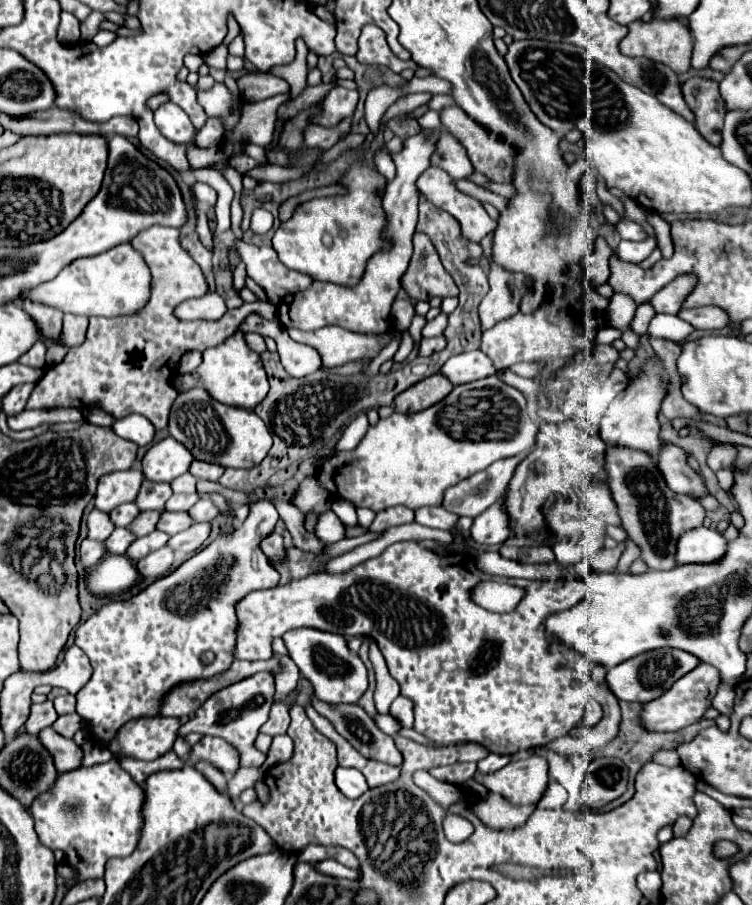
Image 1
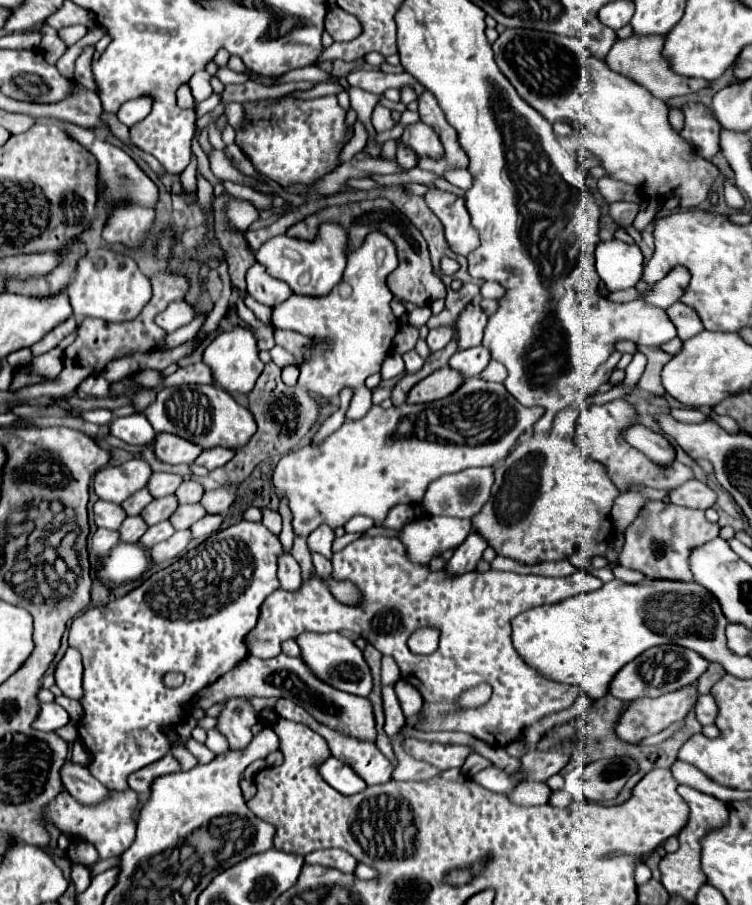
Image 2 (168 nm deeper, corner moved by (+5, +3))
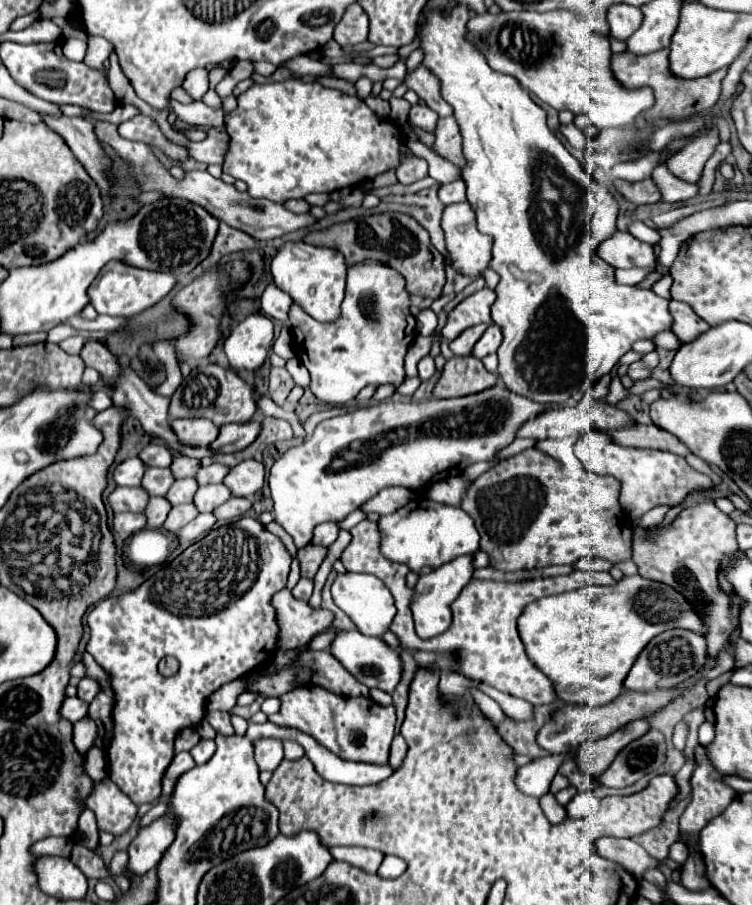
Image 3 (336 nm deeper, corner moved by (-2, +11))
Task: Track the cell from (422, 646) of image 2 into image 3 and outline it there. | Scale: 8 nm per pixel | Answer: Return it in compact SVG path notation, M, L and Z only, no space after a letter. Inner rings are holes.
M462 555L456 557L454 561L422 575L416 583L416 603L412 603L412 613L414 613L414 625L416 625L416 633L420 639L432 639L442 635L452 621L452 613L450 613L450 603L458 597L460 589L472 579L474 575L474 565L472 565L474 555Z

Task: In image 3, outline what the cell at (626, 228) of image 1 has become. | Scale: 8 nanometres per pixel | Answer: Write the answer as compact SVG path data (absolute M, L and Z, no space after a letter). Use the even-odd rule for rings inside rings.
M636 221L636 223L632 223L632 225L628 227L628 233L630 233L630 235L634 235L636 239L640 239L640 241L646 241L646 243L650 243L650 245L656 245L656 243L658 243L658 239L660 239L658 231L654 231L652 227L644 225L642 221Z

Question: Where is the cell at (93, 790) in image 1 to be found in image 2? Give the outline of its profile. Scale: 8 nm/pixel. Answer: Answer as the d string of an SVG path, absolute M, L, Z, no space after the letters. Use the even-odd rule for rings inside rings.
M131 789L123 791L123 793L115 793L111 791L109 797L97 805L97 807L83 807L79 805L69 793L59 793L45 809L45 821L53 823L55 827L59 827L59 831L67 831L73 839L83 839L95 845L95 849L99 851L99 855L107 857L119 857L121 853L125 853L125 849L129 849L129 845L133 843L135 837L135 821L133 821L133 811L137 805L137 793L133 793Z

